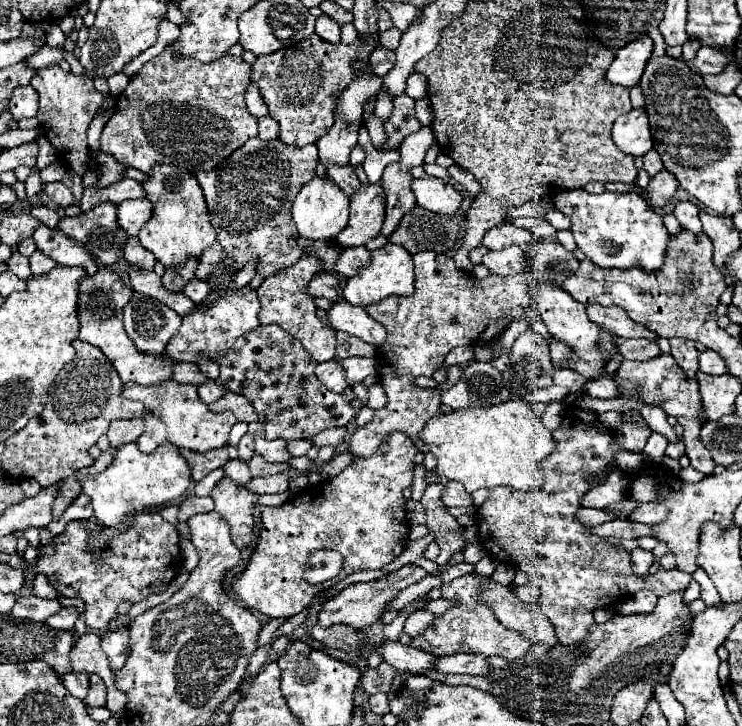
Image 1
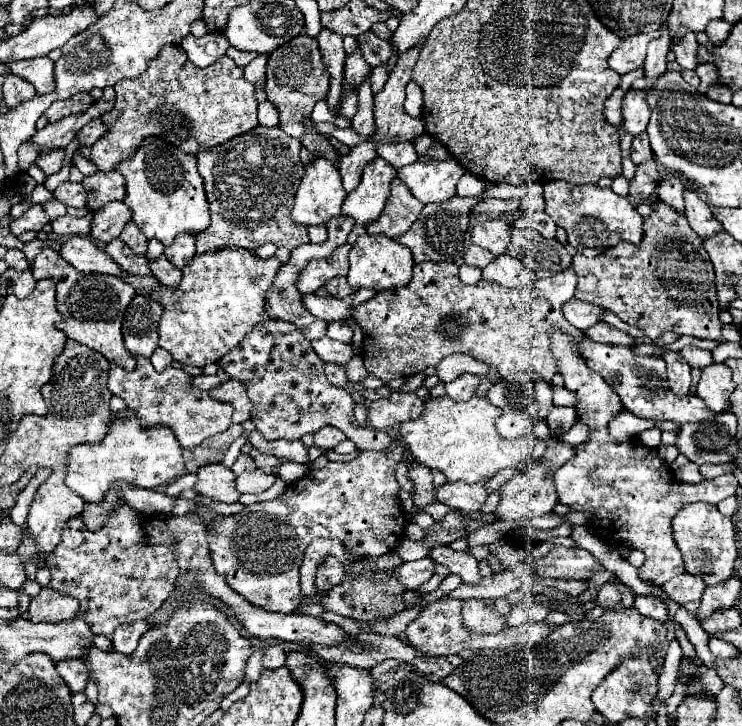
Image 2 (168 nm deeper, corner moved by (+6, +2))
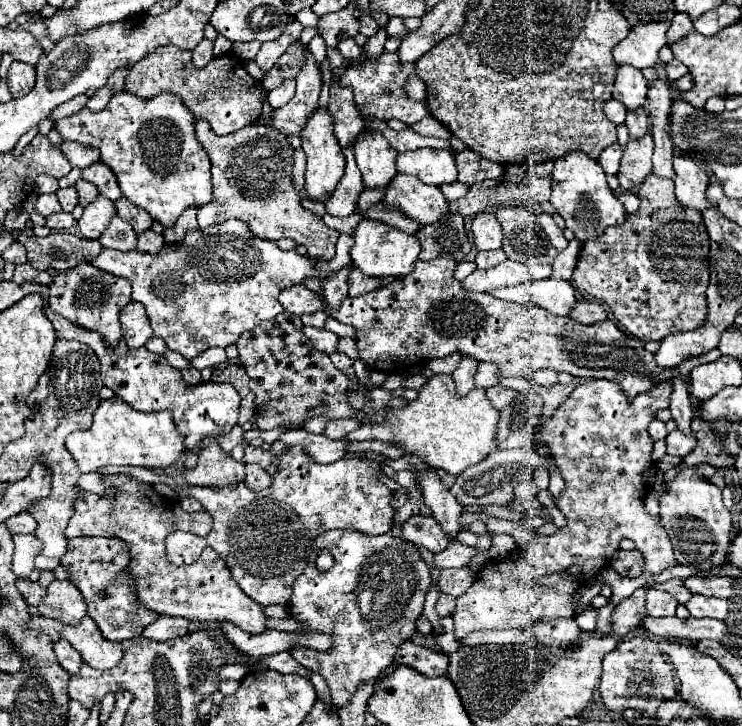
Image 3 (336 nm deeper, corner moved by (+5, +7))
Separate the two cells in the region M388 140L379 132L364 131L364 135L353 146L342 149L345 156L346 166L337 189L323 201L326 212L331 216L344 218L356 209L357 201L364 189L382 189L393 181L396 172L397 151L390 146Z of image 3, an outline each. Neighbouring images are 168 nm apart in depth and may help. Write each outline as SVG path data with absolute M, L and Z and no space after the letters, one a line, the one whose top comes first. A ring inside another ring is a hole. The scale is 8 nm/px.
M364 131L364 135L354 145L354 157L361 172L364 189L382 189L393 181L396 172L397 151L379 132Z
M354 147L344 148L342 152L346 161L344 175L338 182L337 189L323 201L326 212L340 218L354 212L361 191L364 190L362 175L354 157Z

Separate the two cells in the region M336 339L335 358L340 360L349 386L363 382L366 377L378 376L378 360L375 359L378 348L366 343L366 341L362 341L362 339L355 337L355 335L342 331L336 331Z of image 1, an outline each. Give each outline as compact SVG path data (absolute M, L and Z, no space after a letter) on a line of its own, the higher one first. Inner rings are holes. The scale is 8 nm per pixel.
M336 331L336 360L347 359L348 357L375 358L378 348L362 341L359 337L350 333Z
M348 357L341 359L340 363L345 370L349 386L363 382L366 377L378 376L378 360L375 358Z

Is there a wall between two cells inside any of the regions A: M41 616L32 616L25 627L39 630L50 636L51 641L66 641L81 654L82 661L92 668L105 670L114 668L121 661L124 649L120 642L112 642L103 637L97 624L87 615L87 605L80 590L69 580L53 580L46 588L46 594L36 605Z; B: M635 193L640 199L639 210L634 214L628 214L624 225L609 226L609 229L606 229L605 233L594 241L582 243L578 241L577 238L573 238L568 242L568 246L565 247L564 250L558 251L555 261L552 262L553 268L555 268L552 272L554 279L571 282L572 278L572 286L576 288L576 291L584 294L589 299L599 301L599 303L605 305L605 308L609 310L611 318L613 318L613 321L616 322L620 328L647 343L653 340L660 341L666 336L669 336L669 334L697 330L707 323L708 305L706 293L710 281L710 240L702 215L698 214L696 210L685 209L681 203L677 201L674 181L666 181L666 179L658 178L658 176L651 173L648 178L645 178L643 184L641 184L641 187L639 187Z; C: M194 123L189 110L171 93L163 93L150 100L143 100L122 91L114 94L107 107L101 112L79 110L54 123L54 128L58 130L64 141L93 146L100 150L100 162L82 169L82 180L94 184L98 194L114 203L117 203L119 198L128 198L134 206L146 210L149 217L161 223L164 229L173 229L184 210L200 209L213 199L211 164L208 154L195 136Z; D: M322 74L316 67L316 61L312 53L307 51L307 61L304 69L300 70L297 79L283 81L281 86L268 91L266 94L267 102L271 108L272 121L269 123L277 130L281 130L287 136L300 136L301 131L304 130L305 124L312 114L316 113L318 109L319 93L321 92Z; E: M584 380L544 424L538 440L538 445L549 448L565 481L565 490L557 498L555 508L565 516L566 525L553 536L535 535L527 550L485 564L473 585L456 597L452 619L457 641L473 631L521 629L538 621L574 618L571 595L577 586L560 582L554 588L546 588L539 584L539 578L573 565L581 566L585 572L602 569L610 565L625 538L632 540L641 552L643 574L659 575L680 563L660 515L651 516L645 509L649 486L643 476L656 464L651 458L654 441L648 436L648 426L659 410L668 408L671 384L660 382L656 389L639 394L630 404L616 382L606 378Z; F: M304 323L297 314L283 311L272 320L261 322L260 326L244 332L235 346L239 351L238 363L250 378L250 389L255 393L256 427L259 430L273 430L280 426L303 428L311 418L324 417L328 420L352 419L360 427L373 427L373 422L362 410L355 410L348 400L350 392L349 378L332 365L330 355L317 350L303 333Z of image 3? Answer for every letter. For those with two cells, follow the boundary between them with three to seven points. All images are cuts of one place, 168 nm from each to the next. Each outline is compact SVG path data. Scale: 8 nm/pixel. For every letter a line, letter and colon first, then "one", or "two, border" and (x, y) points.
A: two, border (86, 615), (75, 623), (65, 623), (60, 619), (41, 616)
B: two, border (582, 243), (572, 271), (572, 278)
C: two, border (100, 161), (116, 177), (122, 196)
D: two, border (296, 79), (295, 91), (292, 96), (279, 108), (273, 110)
E: one
F: one

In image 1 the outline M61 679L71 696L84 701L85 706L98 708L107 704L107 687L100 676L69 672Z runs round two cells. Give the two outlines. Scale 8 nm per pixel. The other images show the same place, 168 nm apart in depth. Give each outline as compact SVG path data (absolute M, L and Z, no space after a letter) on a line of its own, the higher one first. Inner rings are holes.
M69 672L61 676L64 687L71 696L84 701L89 690L89 674Z
M89 674L89 690L84 699L89 708L103 707L107 704L107 687L102 678L96 674Z

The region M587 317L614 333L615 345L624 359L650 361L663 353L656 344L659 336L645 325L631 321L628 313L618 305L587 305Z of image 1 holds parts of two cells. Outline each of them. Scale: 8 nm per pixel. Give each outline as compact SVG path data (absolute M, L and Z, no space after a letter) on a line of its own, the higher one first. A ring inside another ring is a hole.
M587 305L587 317L589 321L593 321L599 327L608 329L608 331L614 333L614 336L617 337L625 339L644 338L654 343L659 339L659 336L646 328L645 325L631 321L628 313L618 305Z
M615 336L614 341L621 356L627 360L650 361L663 353L656 343L644 338L625 339Z

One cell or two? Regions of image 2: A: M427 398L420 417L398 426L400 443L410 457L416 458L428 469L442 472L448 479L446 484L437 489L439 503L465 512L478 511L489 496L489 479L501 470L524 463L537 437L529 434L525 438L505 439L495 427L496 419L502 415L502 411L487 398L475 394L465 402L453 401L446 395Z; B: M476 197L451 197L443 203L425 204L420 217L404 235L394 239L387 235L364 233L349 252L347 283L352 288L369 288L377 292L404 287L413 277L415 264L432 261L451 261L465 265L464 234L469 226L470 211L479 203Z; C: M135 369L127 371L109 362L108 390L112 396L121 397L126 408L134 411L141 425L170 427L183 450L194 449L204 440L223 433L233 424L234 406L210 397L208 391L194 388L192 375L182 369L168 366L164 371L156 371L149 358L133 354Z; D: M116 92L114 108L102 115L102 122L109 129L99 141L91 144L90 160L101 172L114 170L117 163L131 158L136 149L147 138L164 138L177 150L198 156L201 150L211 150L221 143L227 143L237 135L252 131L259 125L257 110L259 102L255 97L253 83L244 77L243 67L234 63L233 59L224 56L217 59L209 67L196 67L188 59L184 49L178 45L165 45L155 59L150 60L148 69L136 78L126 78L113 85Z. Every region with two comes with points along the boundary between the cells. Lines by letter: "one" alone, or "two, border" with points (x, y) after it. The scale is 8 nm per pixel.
A: two, border (488, 480), (483, 479), (472, 483), (464, 481), (448, 482)
B: two, border (395, 240), (403, 244), (411, 252), (415, 263)
C: one
D: one

